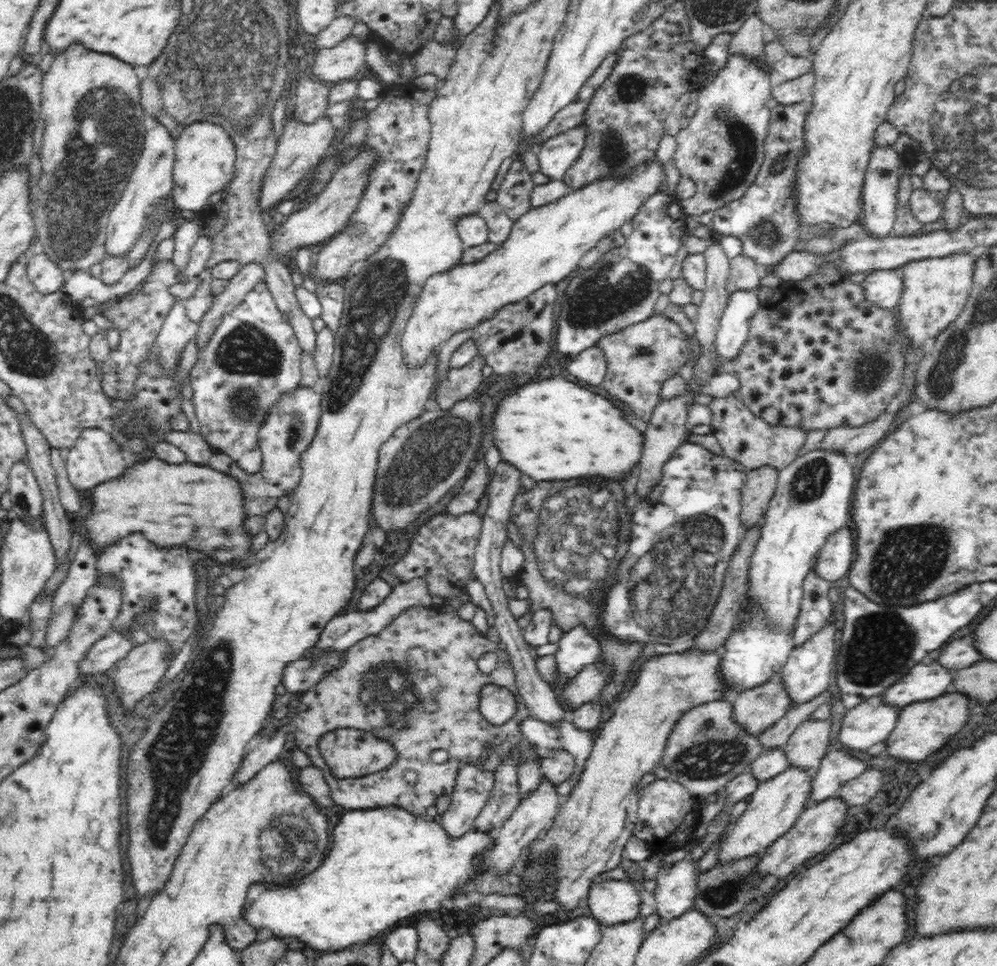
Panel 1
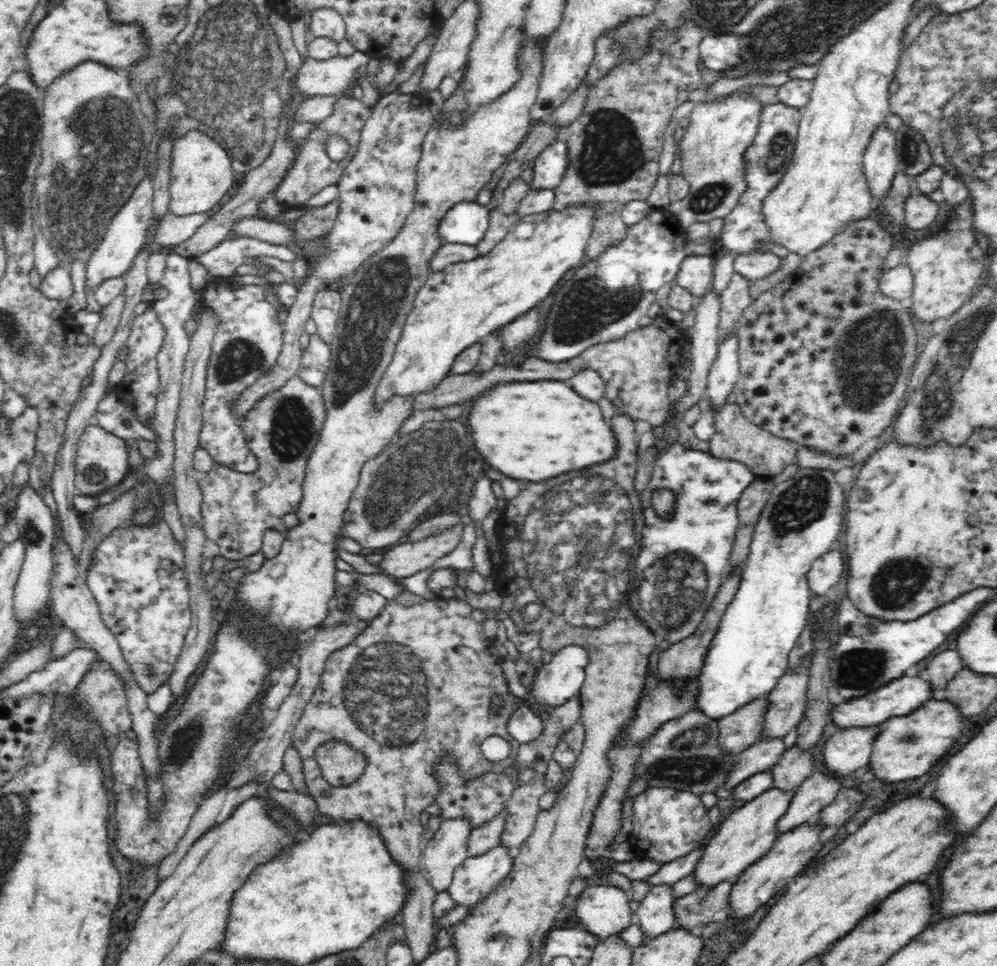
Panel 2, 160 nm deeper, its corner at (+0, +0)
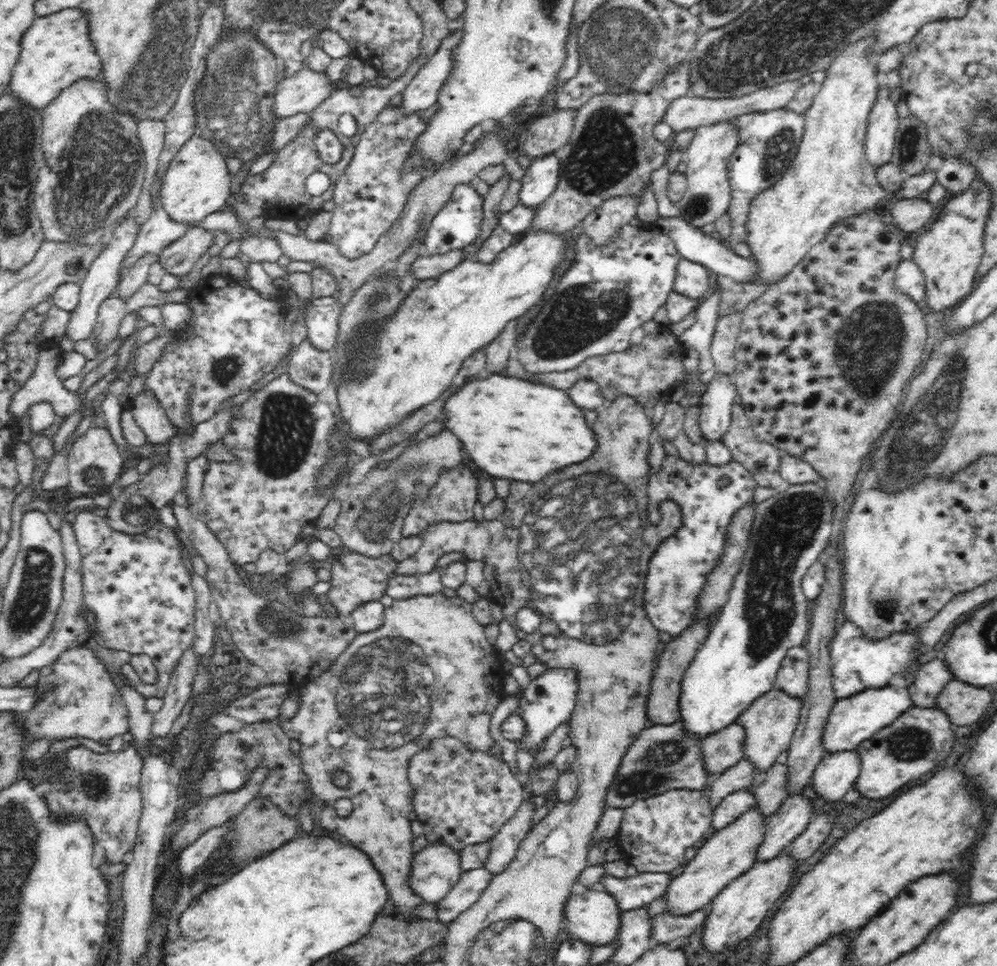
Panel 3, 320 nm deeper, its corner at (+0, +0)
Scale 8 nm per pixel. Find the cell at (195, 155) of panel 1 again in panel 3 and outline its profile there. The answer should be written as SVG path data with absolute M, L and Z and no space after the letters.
M197 133L182 146L161 177L159 199L170 220L190 225L190 228L200 226L206 216L218 212L226 204L233 177L223 157L211 139Z

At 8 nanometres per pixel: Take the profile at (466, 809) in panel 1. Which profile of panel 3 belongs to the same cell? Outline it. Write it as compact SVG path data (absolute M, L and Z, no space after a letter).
M432 841L414 855L408 887L422 903L437 904L461 877L460 857L443 842Z

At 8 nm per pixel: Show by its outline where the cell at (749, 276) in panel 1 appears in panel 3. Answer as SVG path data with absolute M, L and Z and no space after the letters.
M736 313L717 319L710 354L720 375L730 376L737 368L735 344L741 328L741 321Z

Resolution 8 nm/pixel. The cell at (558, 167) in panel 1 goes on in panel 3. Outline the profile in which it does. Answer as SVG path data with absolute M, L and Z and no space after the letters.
M554 154L533 160L520 179L519 202L536 210L556 190L560 175L561 164Z

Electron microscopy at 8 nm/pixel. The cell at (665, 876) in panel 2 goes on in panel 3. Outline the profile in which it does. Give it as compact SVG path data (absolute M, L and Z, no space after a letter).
M662 872L638 873L624 878L604 874L598 884L613 895L623 912L648 907L650 902L664 895L670 880L668 873Z

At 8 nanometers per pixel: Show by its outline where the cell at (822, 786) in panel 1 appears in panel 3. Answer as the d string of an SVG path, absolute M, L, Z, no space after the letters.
M792 795L788 796L780 805L780 808L771 816L768 817L765 823L764 834L762 834L762 842L756 850L756 860L754 864L759 861L767 861L773 857L787 850L787 846L808 826L808 823L814 818L812 814L814 806L812 800L806 796Z

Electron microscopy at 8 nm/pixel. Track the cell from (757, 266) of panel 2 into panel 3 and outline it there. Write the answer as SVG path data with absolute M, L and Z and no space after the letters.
M659 216L653 222L649 223L650 228L658 228L665 233L674 242L674 246L680 255L680 258L698 263L706 267L713 276L730 276L740 283L746 283L751 280L757 272L756 261L750 258L743 258L729 248L727 242L722 241L716 235L710 235L702 232L702 229L692 226L680 216L666 218Z

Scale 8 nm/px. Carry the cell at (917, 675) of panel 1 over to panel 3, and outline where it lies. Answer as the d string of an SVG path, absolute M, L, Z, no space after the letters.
M884 686L879 689L866 689L848 698L837 699L822 730L822 738L820 738L822 749L825 754L854 751L861 742L876 734L881 728L886 728L910 707L912 707L912 699L908 687L895 689Z

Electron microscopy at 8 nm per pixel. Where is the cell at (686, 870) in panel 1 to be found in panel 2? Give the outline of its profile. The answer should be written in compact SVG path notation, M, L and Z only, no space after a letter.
M668 885L650 887L646 896L635 905L634 916L642 930L642 944L677 927L672 913L672 902L676 898L672 897L670 888Z

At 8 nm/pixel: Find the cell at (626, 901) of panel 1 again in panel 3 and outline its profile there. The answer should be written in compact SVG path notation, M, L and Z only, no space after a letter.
M588 889L565 904L566 932L590 946L610 945L621 928L617 900L605 890Z

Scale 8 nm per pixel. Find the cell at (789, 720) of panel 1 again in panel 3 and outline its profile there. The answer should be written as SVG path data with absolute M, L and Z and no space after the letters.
M741 759L734 766L727 768L724 774L720 774L714 778L710 784L709 801L712 808L715 809L726 798L726 795L738 792L739 790L746 789L752 780L754 780L756 769L750 761Z

